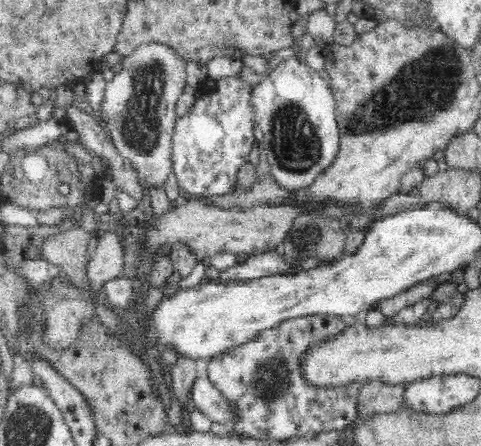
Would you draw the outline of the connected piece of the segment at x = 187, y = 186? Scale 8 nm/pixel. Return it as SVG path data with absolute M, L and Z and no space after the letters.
M232 73L230 76L225 76L224 78L217 79L206 79L203 86L198 86L196 88L196 100L192 105L192 108L184 116L178 116L176 119L176 124L174 128L174 134L171 138L171 157L173 160L172 170L174 176L177 178L177 183L181 186L183 194L186 194L189 198L196 198L204 200L206 198L221 198L226 197L235 190L236 182L238 182L238 172L244 164L250 162L250 154L254 152L254 130L256 130L256 113L254 106L254 85L248 84L246 80L242 80L238 73Z

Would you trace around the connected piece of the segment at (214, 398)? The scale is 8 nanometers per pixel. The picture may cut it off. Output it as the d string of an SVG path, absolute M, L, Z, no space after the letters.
M196 378L191 392L191 407L200 413L208 415L213 422L231 428L240 422L240 405L236 401L224 398L222 391L204 378Z

